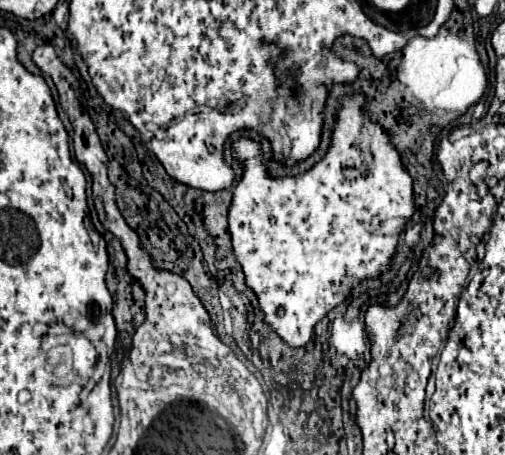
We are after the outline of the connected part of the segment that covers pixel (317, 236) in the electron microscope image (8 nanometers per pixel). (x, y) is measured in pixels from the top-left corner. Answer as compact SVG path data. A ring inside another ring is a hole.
M360 92L342 96L324 158L300 176L264 176L262 144L244 136L232 142L232 158L238 160L244 170L228 208L228 230L232 236L234 256L242 266L246 286L258 296L264 324L268 324L270 330L274 330L290 348L306 346L312 338L314 326L326 318L332 308L342 304L360 282L380 278L390 270L400 232L404 230L400 226L404 226L416 210L414 182L400 158L400 152L392 146L390 134L380 126L380 122L372 118L366 122L368 118L366 102L360 98Z

